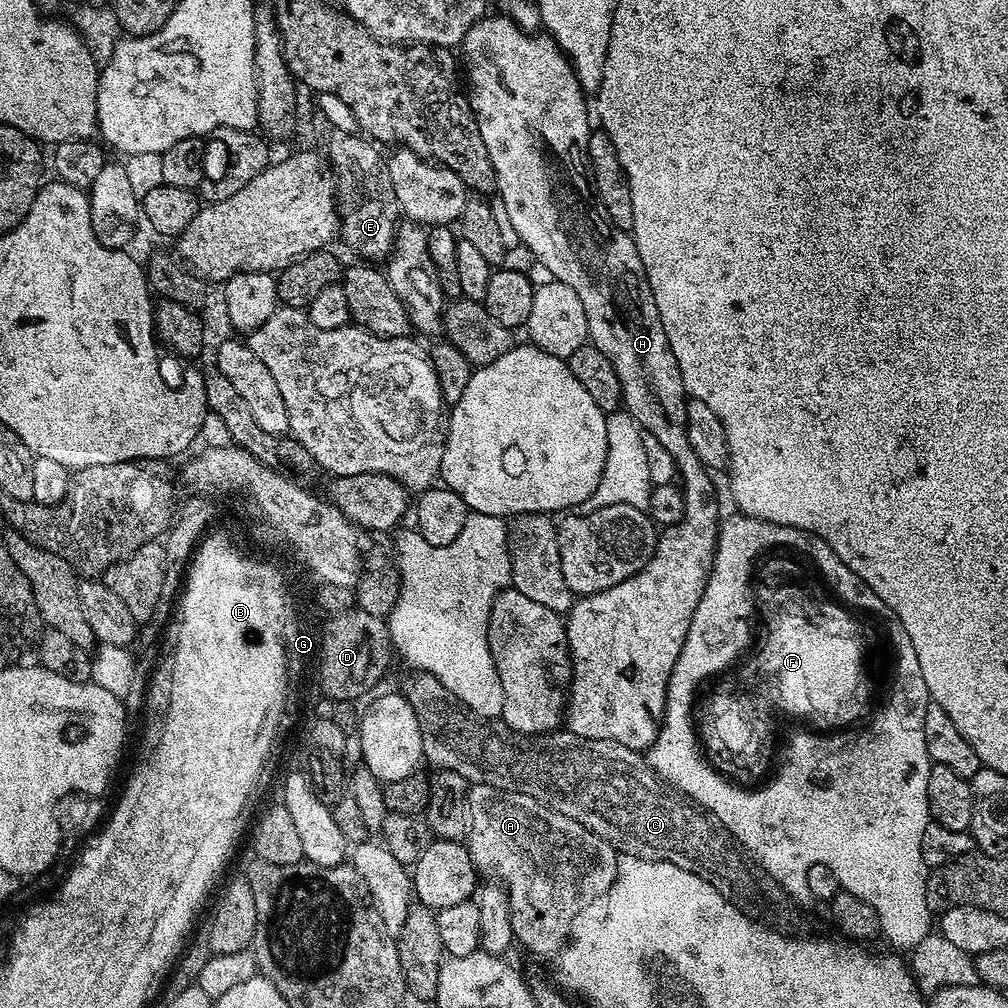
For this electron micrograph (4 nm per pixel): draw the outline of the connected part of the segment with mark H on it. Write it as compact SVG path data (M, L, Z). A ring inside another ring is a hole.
M496 4L493 6L485 6L481 12L478 14L474 14L474 18L470 18L470 22L466 26L466 30L464 33L460 35L459 43L461 45L464 44L464 56L462 52L462 60L464 63L464 60L466 63L468 63L468 72L470 75L472 75L472 84L470 80L470 96L471 99L474 101L474 107L476 109L476 117L478 118L478 122L482 126L482 138L486 138L486 150L488 151L488 157L490 158L490 162L494 166L494 174L496 175L496 192L498 193L498 203L502 205L502 207L505 208L505 212L508 218L510 218L510 225L514 228L514 233L516 233L517 238L519 240L519 243L523 245L525 248L528 247L530 251L533 253L531 254L535 260L538 262L542 262L542 266L547 266L550 270L550 274L552 275L552 278L554 280L557 280L558 282L562 282L566 286L570 286L570 290L574 290L574 294L578 294L578 299L582 301L582 310L586 310L586 322L588 323L588 339L594 347L596 347L598 350L602 350L602 354L606 354L606 358L610 358L610 366L614 366L614 370L618 374L618 382L620 383L620 394L622 397L622 404L623 407L626 409L626 411L633 417L633 419L636 420L636 423L640 426L641 429L649 437L650 435L653 436L654 439L657 440L658 443L661 444L662 447L664 447L664 452L666 455L669 456L670 459L673 460L675 471L680 472L682 474L682 482L684 483L684 517L677 522L677 524L669 524L667 527L663 529L657 535L656 537L656 549L654 550L654 554L648 561L646 562L646 566L642 570L638 570L633 574L630 578L626 578L626 582L618 582L618 586L610 586L610 590L602 590L601 592L596 592L593 594L593 596L582 596L579 597L573 603L572 608L569 612L566 613L566 619L564 620L564 629L566 630L566 638L568 639L568 652L572 655L572 682L568 686L568 698L566 701L566 728L567 731L573 732L574 734L578 734L582 738L586 738L587 740L613 740L614 742L618 742L622 746L626 746L630 750L634 750L635 752L643 753L645 750L651 748L654 741L656 741L656 736L660 733L660 726L664 719L664 707L666 706L666 694L668 693L668 683L670 682L670 674L674 670L674 666L678 662L678 654L682 650L682 646L686 642L686 634L690 630L690 618L694 618L694 610L698 606L698 602L702 598L702 590L706 586L706 582L708 581L708 576L712 572L712 563L714 562L714 554L716 553L716 533L718 531L718 525L722 519L722 512L719 512L718 509L716 509L716 500L712 495L715 494L716 488L714 485L712 485L712 477L713 473L709 470L708 467L706 467L702 461L699 460L697 454L694 454L694 449L690 444L690 438L688 437L688 427L689 422L687 420L687 404L689 402L689 397L686 395L684 390L684 383L682 382L682 374L678 370L678 358L674 358L674 350L670 350L670 342L666 338L666 330L662 326L662 318L658 314L658 306L654 306L654 294L650 294L650 282L646 282L646 270L642 266L642 258L638 258L638 250L636 249L636 243L632 241L631 235L629 233L624 232L621 228L616 228L613 226L613 224L608 220L608 217L604 215L597 197L594 195L594 188L593 185L590 183L589 177L585 175L586 172L586 165L588 164L588 154L590 152L589 145L590 145L590 136L593 131L593 125L588 125L588 94L586 91L587 87L581 82L581 79L577 76L577 73L575 71L567 72L566 69L563 68L562 65L559 64L558 61L556 61L556 56L554 53L552 53L552 44L550 41L548 41L548 36L546 33L543 32L540 28L531 28L530 25L527 24L526 21L523 20L522 17L519 16L518 13L515 12L514 9L511 8L508 4Z

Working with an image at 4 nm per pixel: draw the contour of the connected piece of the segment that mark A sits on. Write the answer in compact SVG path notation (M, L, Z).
M472 784L466 801L466 847L477 873L495 878L508 894L512 935L517 945L529 948L536 956L560 951L569 939L576 915L594 898L604 896L616 877L618 853L586 826L550 810L526 794L507 792L494 786Z

